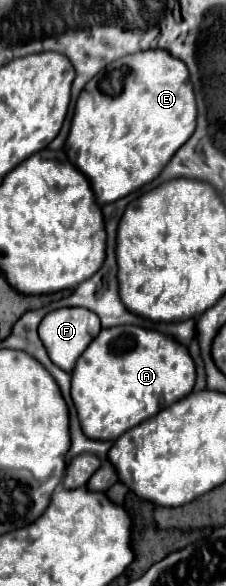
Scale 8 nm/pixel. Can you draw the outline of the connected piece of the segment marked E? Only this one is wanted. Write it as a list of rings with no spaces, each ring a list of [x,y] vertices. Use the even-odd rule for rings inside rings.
[[[162,49],[126,55],[94,75],[74,107],[64,151],[90,181],[98,205],[114,203],[154,181],[196,129],[196,99],[188,69]]]

